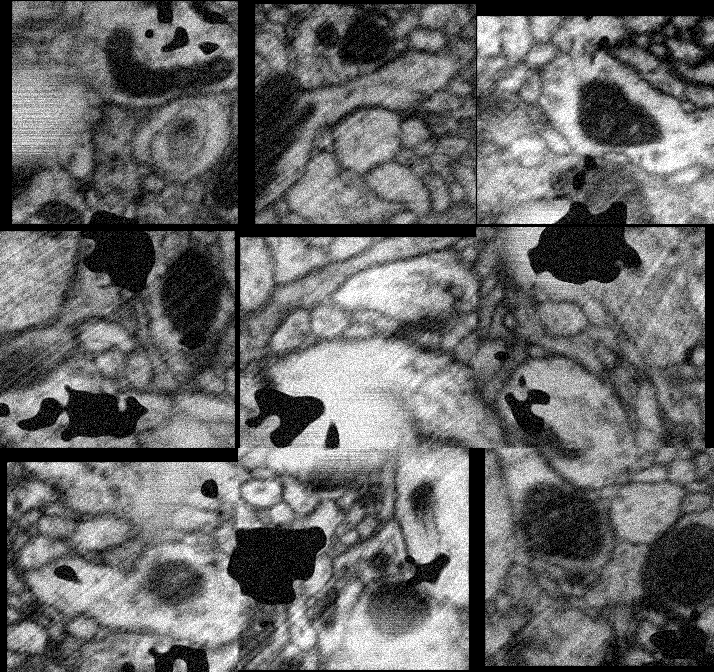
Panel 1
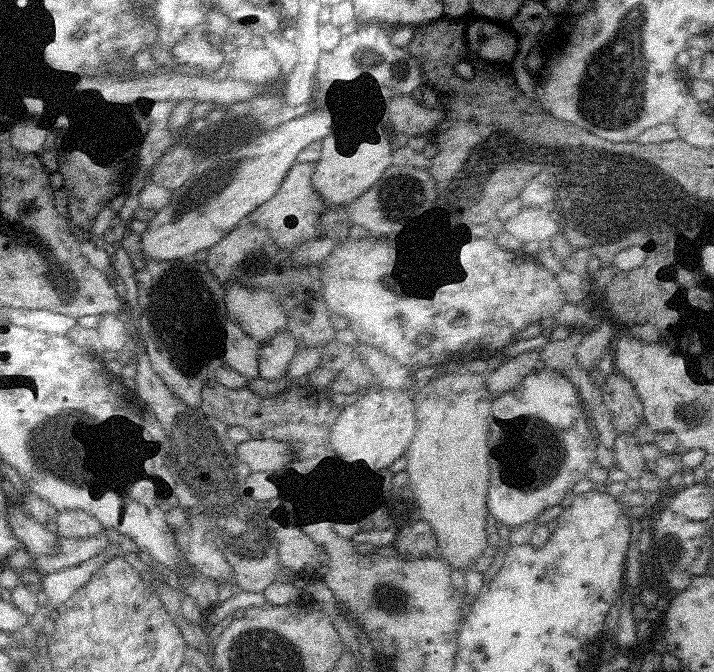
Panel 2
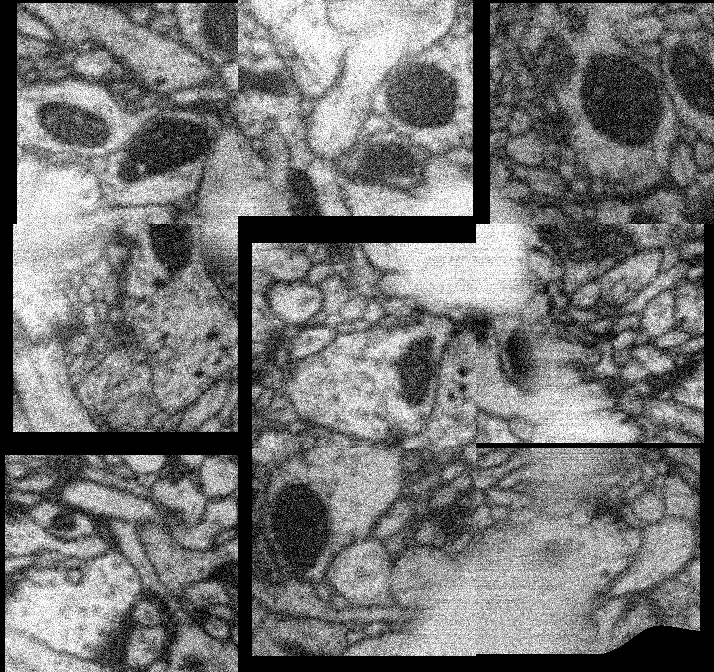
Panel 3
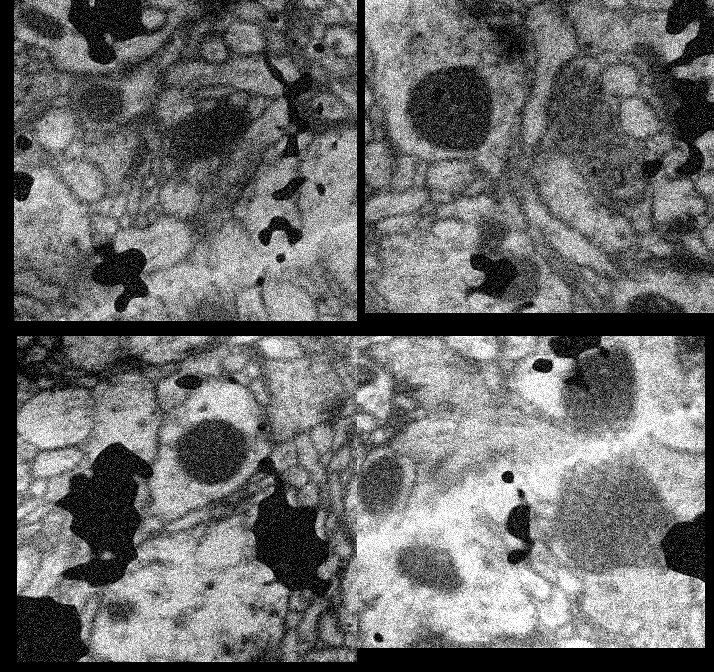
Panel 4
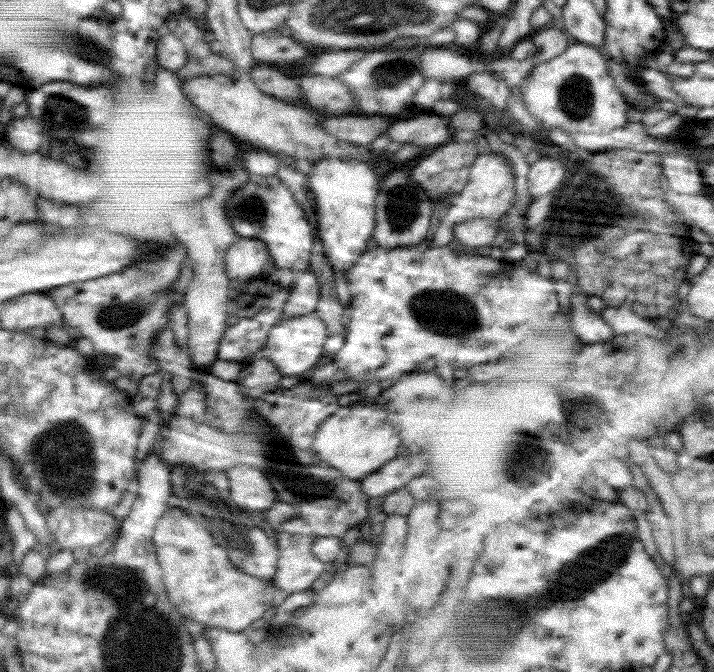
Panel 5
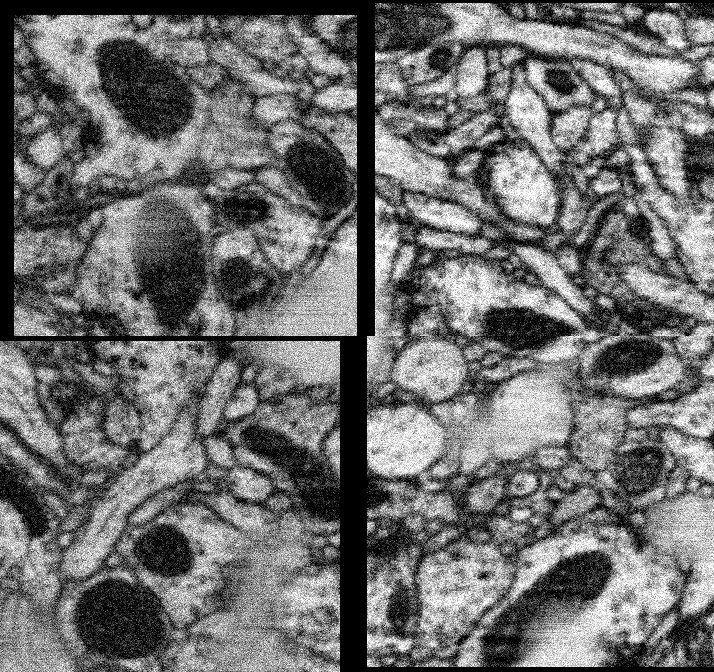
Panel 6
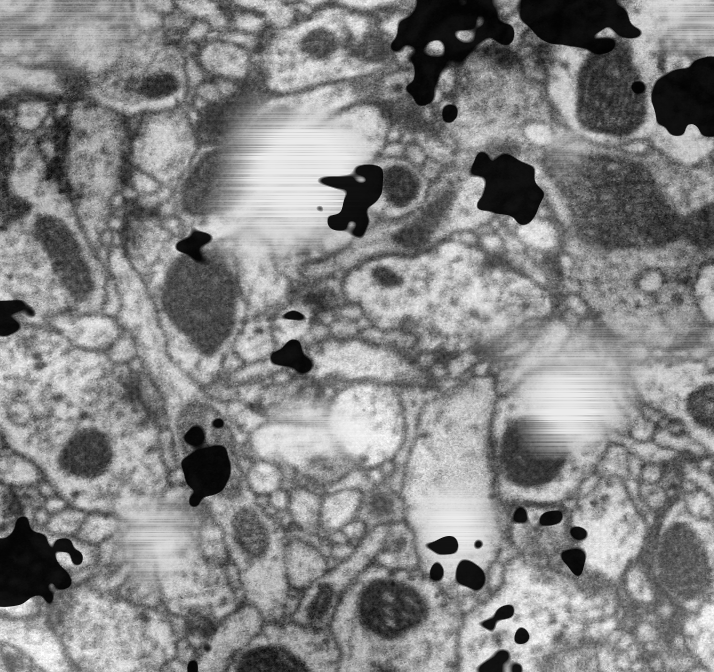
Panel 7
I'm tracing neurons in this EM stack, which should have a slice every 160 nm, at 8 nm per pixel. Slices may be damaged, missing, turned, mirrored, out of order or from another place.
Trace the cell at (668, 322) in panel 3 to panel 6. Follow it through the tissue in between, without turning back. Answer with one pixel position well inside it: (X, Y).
(473, 78)

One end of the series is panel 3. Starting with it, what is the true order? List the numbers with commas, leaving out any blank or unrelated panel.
3, 6, 5, 4, 2, 7, 1

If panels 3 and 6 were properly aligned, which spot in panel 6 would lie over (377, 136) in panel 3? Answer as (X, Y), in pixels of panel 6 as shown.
(112, 588)

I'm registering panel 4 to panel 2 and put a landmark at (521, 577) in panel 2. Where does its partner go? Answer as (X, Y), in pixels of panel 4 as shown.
(185, 556)

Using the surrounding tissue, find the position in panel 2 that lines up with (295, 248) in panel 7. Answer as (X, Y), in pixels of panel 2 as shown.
(279, 252)

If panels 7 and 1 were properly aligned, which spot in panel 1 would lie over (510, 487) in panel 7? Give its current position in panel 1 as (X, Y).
(527, 475)

